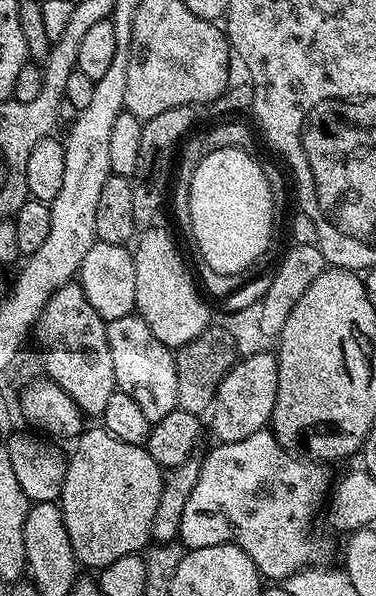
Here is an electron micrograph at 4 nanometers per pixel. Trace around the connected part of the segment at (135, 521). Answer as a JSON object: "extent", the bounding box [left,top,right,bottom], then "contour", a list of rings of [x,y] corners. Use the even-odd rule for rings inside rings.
{"extent":[59,427,163,570],"contour":[[[86,427],[76,437],[72,454],[68,457],[66,477],[59,503],[63,522],[67,526],[67,538],[71,538],[71,550],[82,569],[100,570],[111,566],[111,562],[124,556],[136,556],[141,547],[151,540],[151,522],[155,519],[155,509],[159,506],[163,469],[151,458],[148,447],[131,446],[115,438],[104,427]]]}

